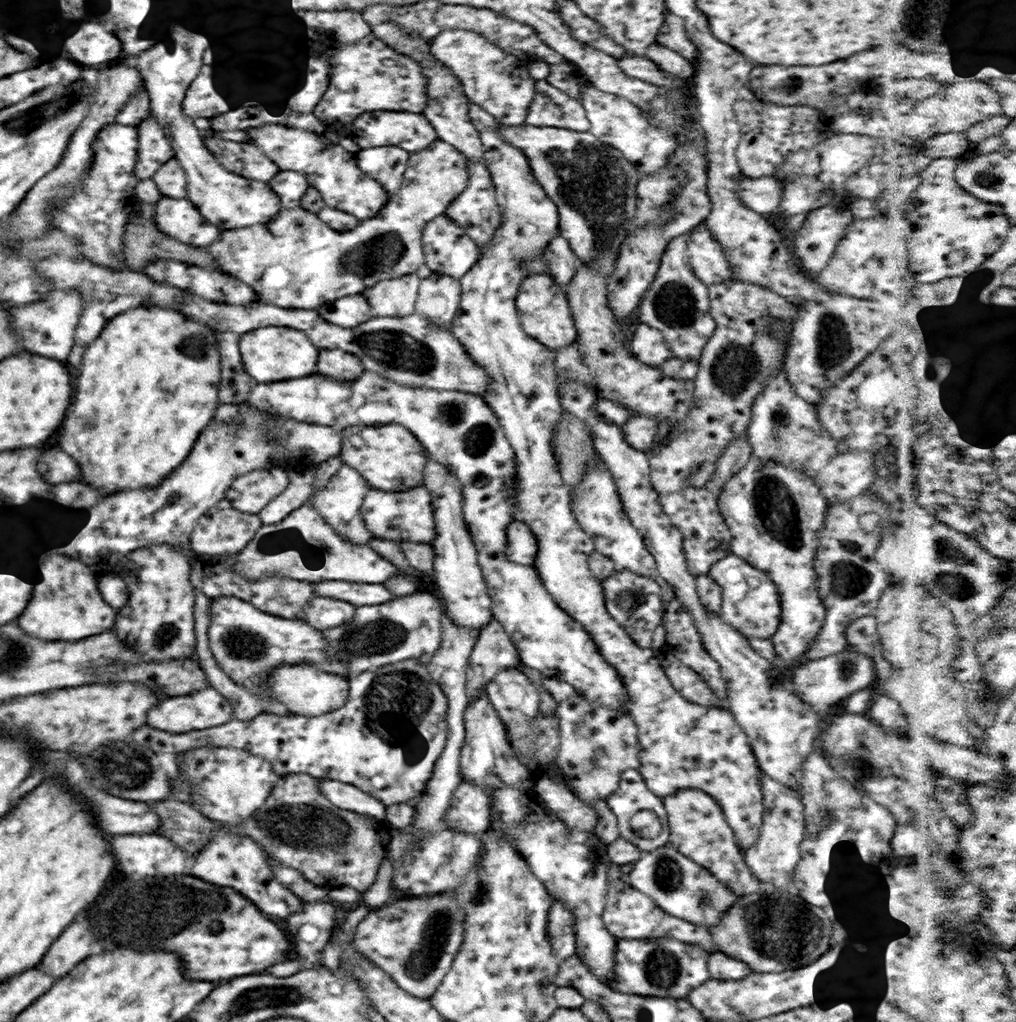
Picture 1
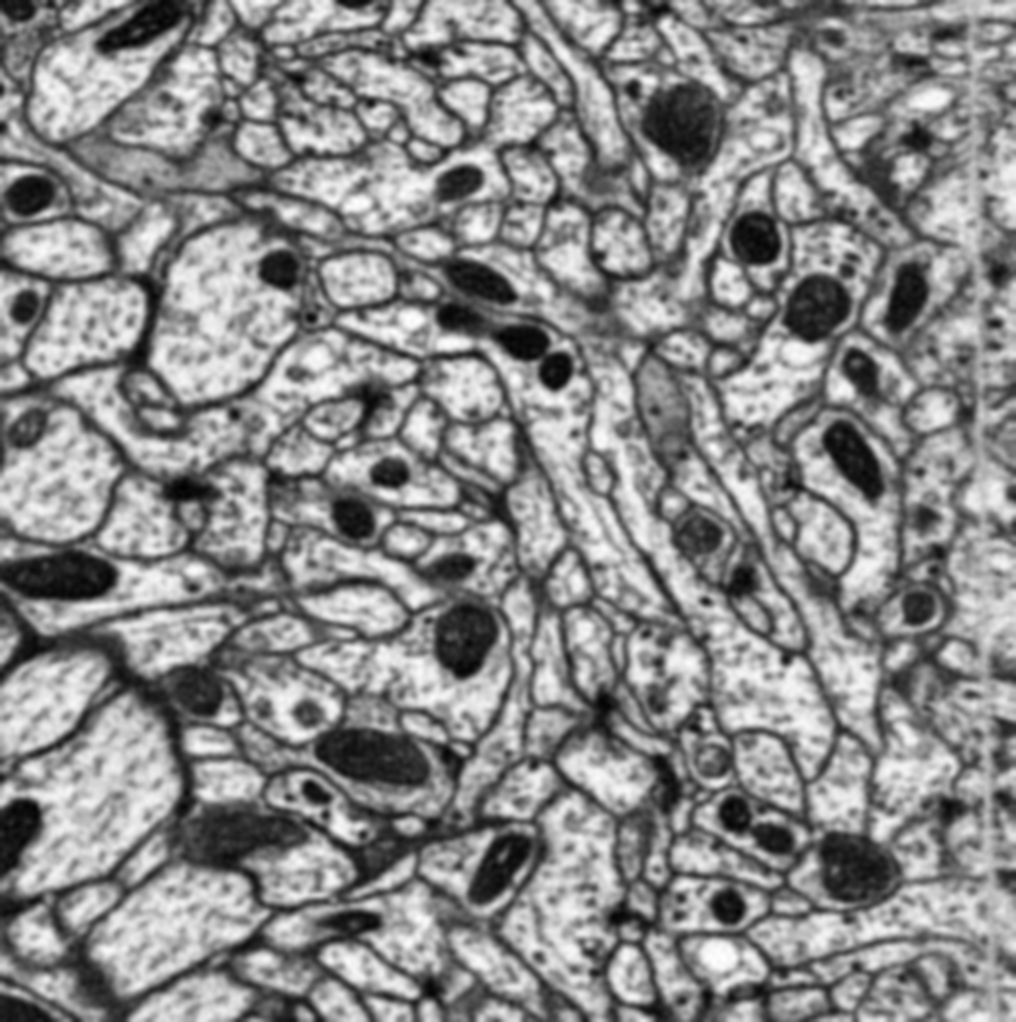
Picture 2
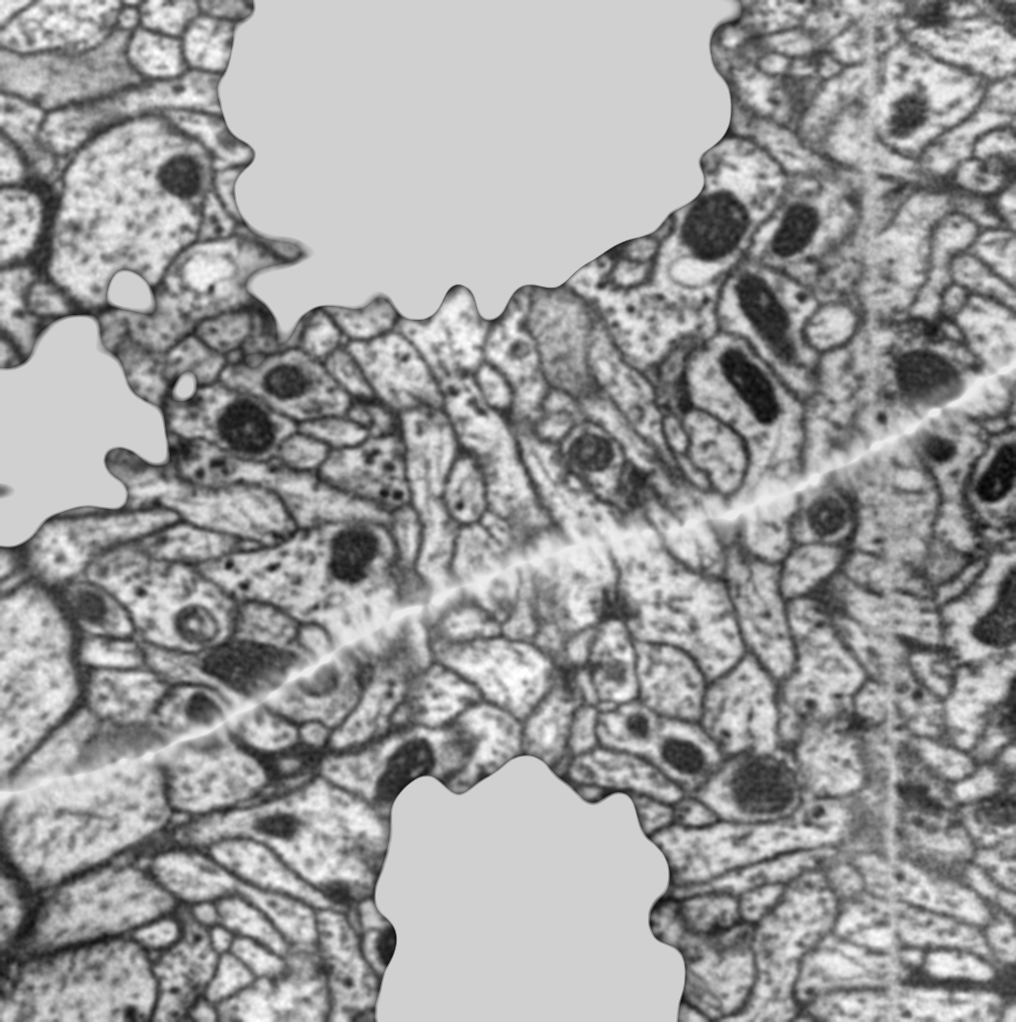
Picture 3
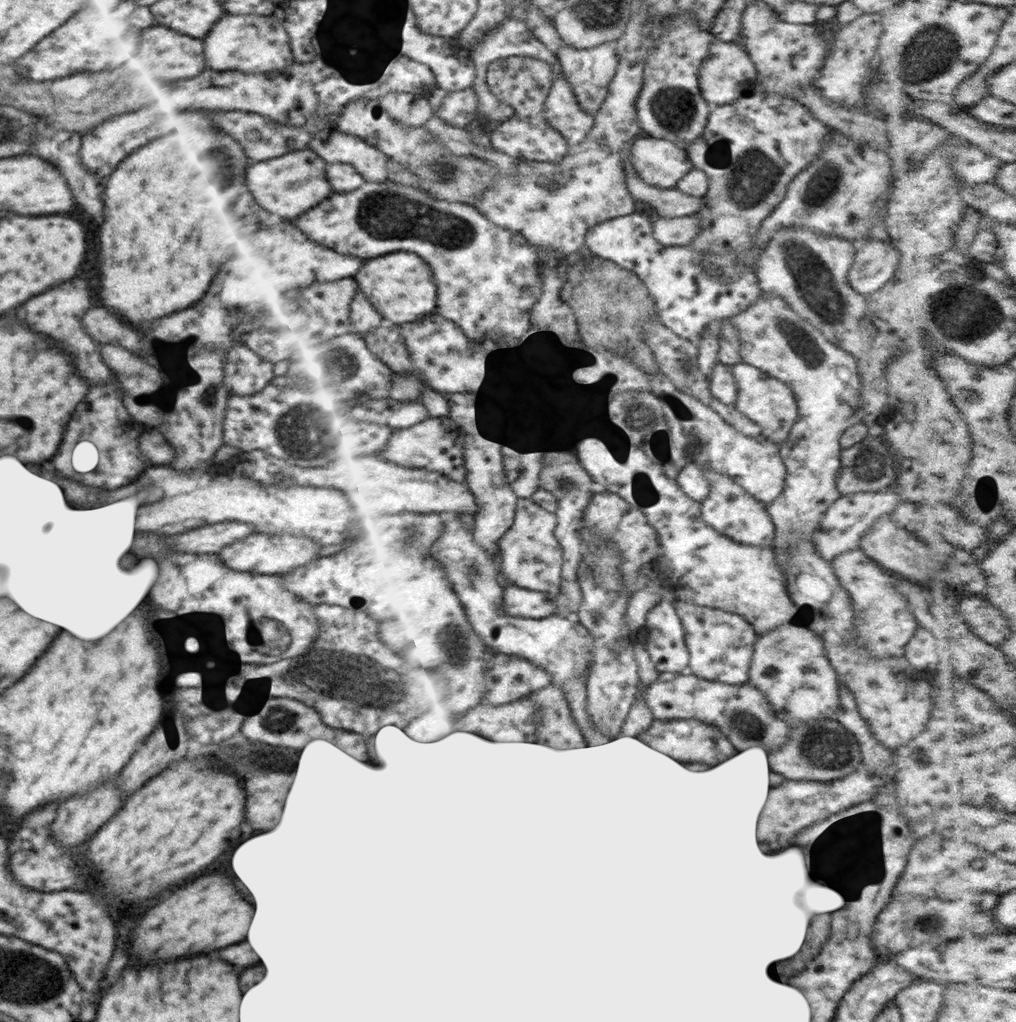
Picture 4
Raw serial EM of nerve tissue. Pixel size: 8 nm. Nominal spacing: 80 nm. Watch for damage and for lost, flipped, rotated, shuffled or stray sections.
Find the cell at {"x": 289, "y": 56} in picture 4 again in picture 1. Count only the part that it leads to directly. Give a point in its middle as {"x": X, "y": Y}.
{"x": 228, "y": 202}

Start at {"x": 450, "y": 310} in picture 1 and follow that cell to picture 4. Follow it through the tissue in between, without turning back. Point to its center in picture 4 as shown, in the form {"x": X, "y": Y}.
{"x": 458, "y": 110}

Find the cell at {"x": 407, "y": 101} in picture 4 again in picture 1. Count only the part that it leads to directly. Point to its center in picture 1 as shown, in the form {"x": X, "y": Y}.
{"x": 399, "y": 297}

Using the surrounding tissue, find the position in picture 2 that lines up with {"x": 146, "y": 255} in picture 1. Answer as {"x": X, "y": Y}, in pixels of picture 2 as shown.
{"x": 226, "y": 179}

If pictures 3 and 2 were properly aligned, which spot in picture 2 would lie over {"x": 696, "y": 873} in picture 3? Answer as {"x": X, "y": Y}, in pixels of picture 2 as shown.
{"x": 796, "y": 960}

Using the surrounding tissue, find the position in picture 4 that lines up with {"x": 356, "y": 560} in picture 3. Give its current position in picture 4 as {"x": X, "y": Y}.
{"x": 414, "y": 543}

